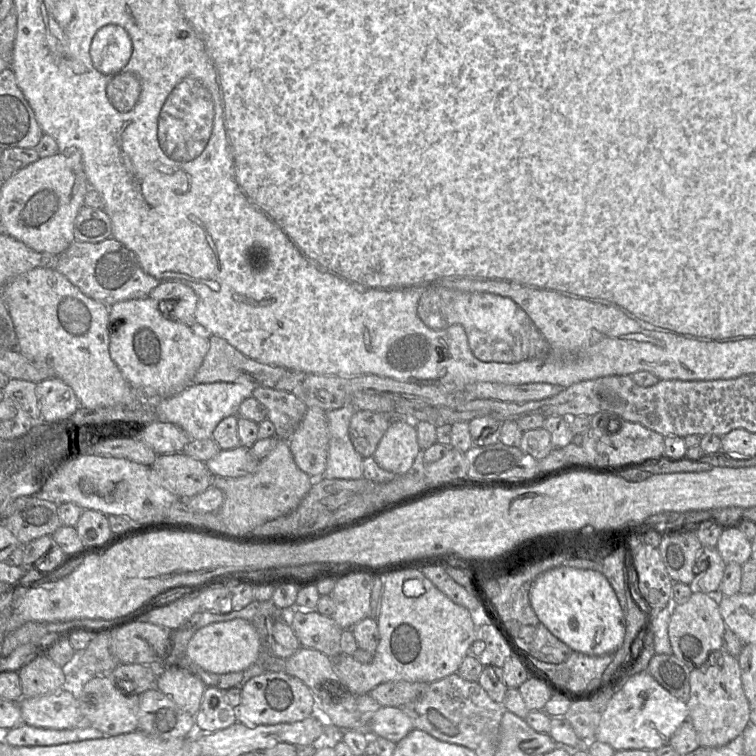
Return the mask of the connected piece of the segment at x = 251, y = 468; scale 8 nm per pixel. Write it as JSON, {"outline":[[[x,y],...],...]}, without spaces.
{"outline":[[[239,446],[231,450],[221,450],[205,464],[214,476],[242,477],[254,472],[260,461],[249,453],[248,449]]]}

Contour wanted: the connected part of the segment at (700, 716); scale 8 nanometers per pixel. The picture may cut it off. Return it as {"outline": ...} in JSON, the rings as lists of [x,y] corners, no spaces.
{"outline":[[[722,649],[711,652],[702,665],[690,671],[689,684],[688,720],[696,731],[700,747],[721,747],[742,734],[750,722],[750,706],[743,691],[737,657]]]}

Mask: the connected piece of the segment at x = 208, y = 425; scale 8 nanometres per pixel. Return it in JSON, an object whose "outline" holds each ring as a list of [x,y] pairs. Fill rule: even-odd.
{"outline":[[[248,380],[192,384],[175,396],[161,400],[147,400],[147,402],[148,405],[154,407],[156,420],[179,427],[190,440],[205,440],[211,438],[220,421],[237,415],[240,404],[245,399],[252,397],[255,388],[257,388],[257,384]]]}

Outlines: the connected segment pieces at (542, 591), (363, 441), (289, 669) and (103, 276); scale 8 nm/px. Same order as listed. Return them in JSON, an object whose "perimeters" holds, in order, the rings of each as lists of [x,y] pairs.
{"perimeters":[[[[566,566],[548,570],[533,582],[529,598],[539,620],[573,651],[603,655],[624,648],[625,616],[614,589],[601,572]]],[[[356,410],[349,423],[349,437],[355,450],[363,458],[372,457],[389,425],[383,413]]],[[[300,647],[292,656],[285,659],[285,672],[302,680],[317,696],[317,688],[327,685],[328,680],[339,681],[332,659],[323,653],[306,647]]],[[[112,237],[98,243],[74,241],[58,256],[55,269],[85,296],[108,308],[120,301],[146,298],[160,283],[143,271],[134,252]]]]}

